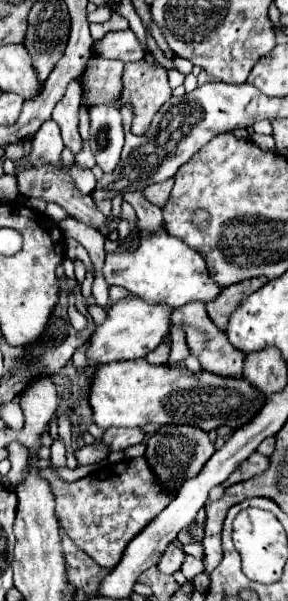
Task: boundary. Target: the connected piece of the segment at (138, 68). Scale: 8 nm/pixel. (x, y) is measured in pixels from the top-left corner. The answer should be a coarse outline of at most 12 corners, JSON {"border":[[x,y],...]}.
{"border":[[129,62],[119,106],[141,136],[171,98],[167,68]]}

